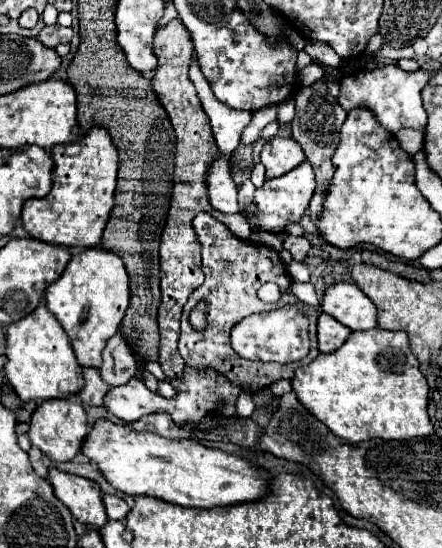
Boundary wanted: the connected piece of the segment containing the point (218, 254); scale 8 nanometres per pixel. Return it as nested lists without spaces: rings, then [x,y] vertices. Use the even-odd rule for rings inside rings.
[[[198,213],[194,217],[194,221],[192,221],[192,227],[194,227],[194,231],[198,235],[200,245],[202,245],[202,271],[206,275],[206,281],[202,283],[202,287],[198,287],[190,295],[190,299],[188,299],[186,307],[184,307],[184,313],[182,313],[182,333],[180,333],[180,339],[178,339],[178,351],[180,351],[182,359],[184,359],[184,363],[188,367],[198,367],[200,371],[208,371],[208,367],[210,367],[210,369],[222,373],[232,385],[236,385],[236,387],[240,387],[240,389],[244,389],[248,393],[258,393],[264,387],[270,387],[272,383],[276,383],[280,379],[292,379],[294,371],[298,367],[308,365],[320,353],[318,345],[316,345],[316,323],[318,323],[318,317],[320,317],[322,311],[304,305],[304,311],[306,311],[306,315],[310,319],[310,339],[312,339],[312,349],[306,355],[306,359],[296,361],[296,363],[288,363],[288,365],[254,363],[254,361],[242,359],[230,347],[230,329],[236,323],[240,323],[244,319],[244,315],[260,313],[260,311],[272,311],[272,309],[278,309],[278,307],[282,307],[286,303],[298,303],[298,299],[290,293],[292,279],[288,275],[286,263],[280,259],[278,251],[274,251],[270,247],[264,247],[264,245],[250,245],[248,241],[238,239],[236,235],[230,233],[230,229],[224,223],[216,221],[208,213]],[[266,281],[272,281],[272,283],[276,283],[280,287],[280,301],[274,303],[274,305],[262,303],[256,297],[256,291]],[[200,301],[206,301],[206,329],[204,329],[202,335],[188,321],[190,311]]]

